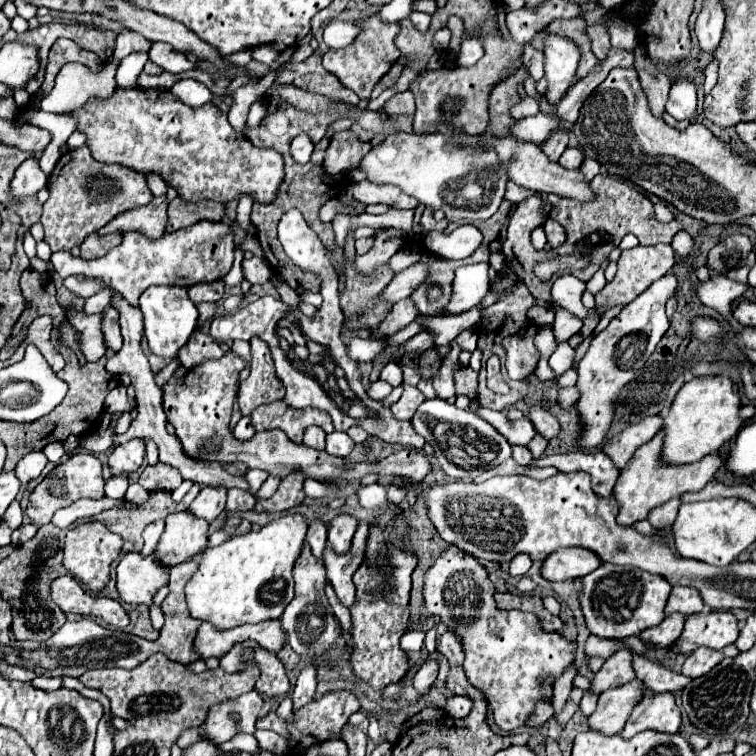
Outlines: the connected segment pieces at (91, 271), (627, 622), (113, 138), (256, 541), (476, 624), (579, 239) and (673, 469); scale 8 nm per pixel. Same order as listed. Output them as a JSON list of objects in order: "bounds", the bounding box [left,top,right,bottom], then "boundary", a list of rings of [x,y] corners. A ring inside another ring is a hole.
[{"bounds":[51,221,235,307],"boundary":[[[199,221],[189,229],[165,233],[159,239],[149,239],[143,233],[125,233],[121,245],[113,247],[101,259],[85,261],[81,257],[75,257],[67,249],[61,249],[51,255],[51,263],[63,279],[69,275],[103,279],[107,285],[119,291],[131,305],[137,307],[139,295],[151,285],[191,287],[197,283],[223,279],[233,265],[233,253],[235,253],[235,231],[229,223]]]},{"bounds":[579,563,673,639],"boundary":[[[603,563],[599,569],[585,575],[583,583],[585,589],[579,601],[587,627],[593,635],[607,639],[625,639],[659,625],[659,621],[665,619],[665,601],[673,589],[665,577],[651,575],[643,569],[621,569],[613,563]]]},{"bounds":[73,89,283,203],"boundary":[[[117,89],[109,99],[89,99],[89,103],[73,113],[79,119],[77,129],[87,133],[87,147],[93,157],[103,163],[119,163],[139,173],[159,173],[169,185],[177,187],[179,195],[187,201],[231,201],[243,193],[251,193],[255,201],[269,203],[277,195],[277,187],[283,181],[283,157],[273,149],[259,149],[249,139],[237,135],[213,103],[201,107],[189,107],[177,101],[167,89]]]},{"bounds":[185,513,309,629],"boundary":[[[291,513],[291,515],[283,515],[283,517],[263,525],[259,531],[251,529],[243,535],[229,537],[225,543],[221,543],[217,547],[207,547],[203,551],[203,561],[201,561],[197,573],[185,587],[191,615],[197,619],[203,619],[203,621],[211,621],[219,629],[229,629],[229,627],[243,625],[243,623],[261,623],[267,619],[281,617],[283,609],[293,599],[291,569],[293,569],[299,553],[303,551],[307,529],[309,529],[309,519],[301,513]]]},{"bounds":[425,547,575,731],"boundary":[[[449,547],[429,567],[425,575],[425,605],[437,623],[453,629],[459,641],[465,641],[463,669],[471,685],[487,695],[495,723],[513,731],[527,723],[539,701],[553,697],[553,683],[575,661],[575,641],[567,641],[561,633],[545,633],[533,613],[501,611],[495,605],[495,585],[487,569],[471,555],[457,547]],[[539,675],[547,675],[545,681]]]},{"bounds":[551,174,683,281],"boundary":[[[599,174],[591,181],[591,185],[593,185],[593,193],[597,193],[597,197],[593,197],[593,201],[561,199],[559,203],[555,203],[551,207],[551,219],[557,219],[567,231],[567,241],[553,253],[585,257],[587,267],[573,269],[573,273],[583,281],[589,281],[593,277],[593,273],[599,269],[599,265],[609,257],[609,253],[621,243],[621,239],[627,233],[637,235],[641,245],[653,245],[653,243],[671,243],[671,237],[679,229],[683,229],[679,221],[659,223],[653,215],[653,203],[633,183],[627,183],[615,176]]]},{"bounds":[613,431,721,525],"boundary":[[[659,431],[649,443],[645,443],[641,449],[637,449],[637,453],[629,461],[629,465],[625,469],[621,469],[619,481],[613,491],[615,501],[619,505],[619,515],[617,515],[619,525],[633,525],[635,521],[645,519],[651,509],[667,503],[673,497],[679,497],[685,491],[701,491],[713,479],[715,471],[721,465],[721,457],[717,453],[711,453],[709,457],[703,457],[701,461],[697,461],[693,465],[665,465],[665,461],[661,461],[663,437],[665,435]]]}]

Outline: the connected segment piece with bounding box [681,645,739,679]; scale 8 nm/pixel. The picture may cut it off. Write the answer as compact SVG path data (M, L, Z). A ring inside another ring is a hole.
M729 645L725 649L695 649L693 655L687 657L687 661L683 663L683 675L695 679L695 677L701 677L705 673L709 673L709 669L713 669L723 657L735 657L739 651L735 645Z

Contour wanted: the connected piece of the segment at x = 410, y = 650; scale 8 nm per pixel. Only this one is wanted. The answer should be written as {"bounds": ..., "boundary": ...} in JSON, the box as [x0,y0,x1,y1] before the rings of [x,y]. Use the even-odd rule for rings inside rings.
{"bounds":[401,631,425,655],"boundary":[[[407,631],[403,637],[401,637],[401,649],[407,653],[407,655],[413,655],[421,649],[423,645],[423,639],[425,639],[425,633],[423,631]]]}

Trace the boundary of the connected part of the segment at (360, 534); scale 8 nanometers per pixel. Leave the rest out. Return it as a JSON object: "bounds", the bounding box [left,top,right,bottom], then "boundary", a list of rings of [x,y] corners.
{"bounds":[323,521,369,609],"boundary":[[[361,521],[357,527],[357,533],[353,537],[351,549],[345,555],[333,553],[333,549],[325,549],[323,563],[327,569],[327,579],[331,581],[337,597],[341,603],[349,609],[355,601],[355,585],[353,585],[353,573],[361,565],[361,559],[365,559],[365,545],[369,537],[369,521]]]}

